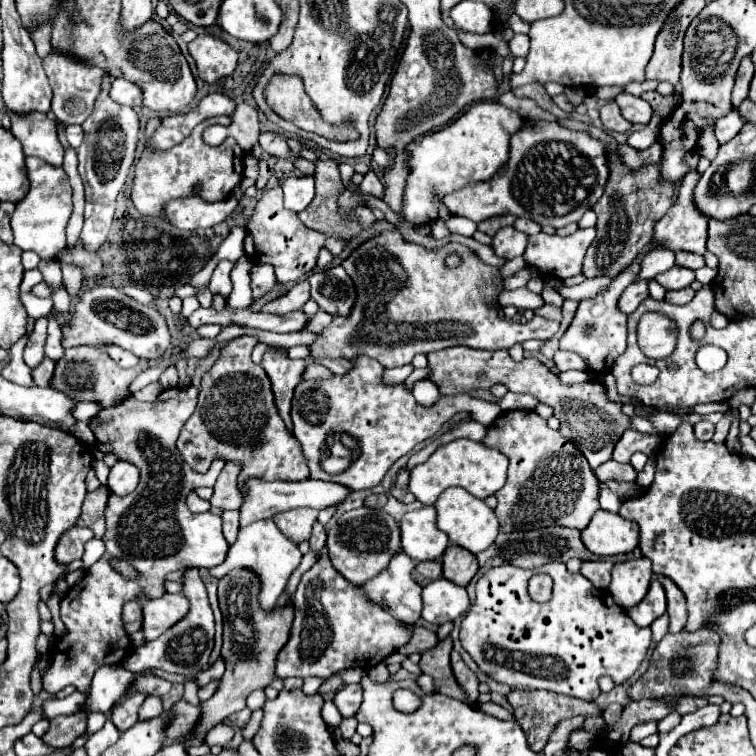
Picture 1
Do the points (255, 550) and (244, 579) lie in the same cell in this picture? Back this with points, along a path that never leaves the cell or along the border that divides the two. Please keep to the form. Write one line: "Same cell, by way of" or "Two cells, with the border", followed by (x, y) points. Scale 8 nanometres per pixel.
Two cells, with the border (219, 578), (222, 578), (227, 572), (234, 569), (251, 569), (260, 578), (260, 605), (266, 611), (269, 611), (280, 603)

